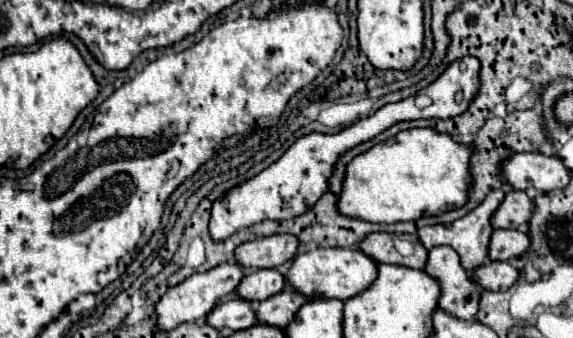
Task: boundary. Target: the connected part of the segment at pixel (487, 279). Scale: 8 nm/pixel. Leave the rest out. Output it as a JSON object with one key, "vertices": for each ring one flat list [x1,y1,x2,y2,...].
{"vertices":[[487,262,473,272,473,278,485,290,505,292,519,280,519,270,513,268,509,262]]}

